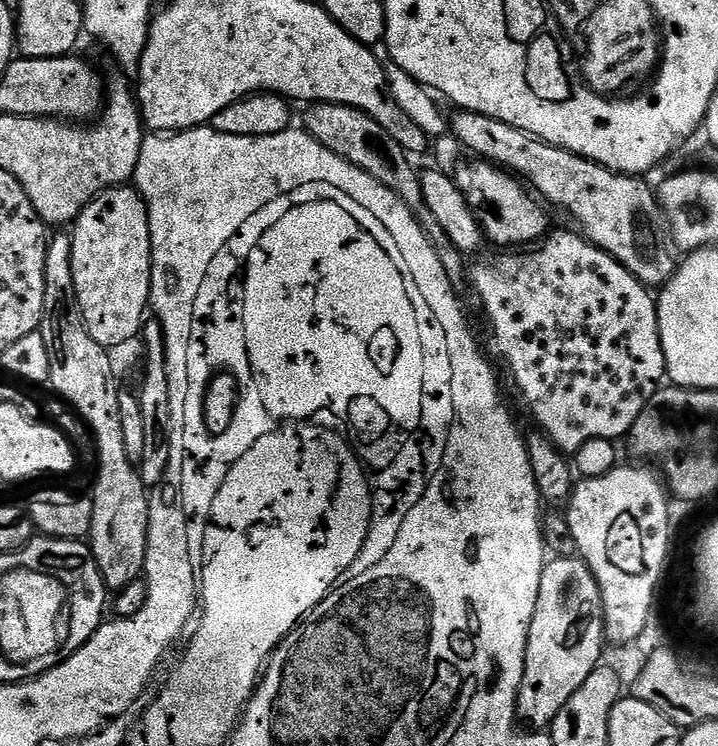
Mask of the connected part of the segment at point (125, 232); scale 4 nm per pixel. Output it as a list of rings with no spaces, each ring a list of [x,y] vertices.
[[[132,186],[107,188],[101,196],[94,197],[84,207],[70,235],[74,286],[78,290],[78,302],[82,306],[86,330],[90,330],[90,338],[109,350],[130,343],[135,336],[137,339],[146,323],[152,299],[152,234],[144,199]]]

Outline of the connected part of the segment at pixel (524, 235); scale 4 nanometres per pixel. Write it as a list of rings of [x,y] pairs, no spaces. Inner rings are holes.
[[[487,162],[472,163],[476,164],[468,164],[461,170],[458,183],[476,213],[485,237],[491,243],[493,240],[496,244],[520,244],[516,246],[528,246],[539,241],[549,231],[548,216],[528,197],[529,189],[503,168]]]

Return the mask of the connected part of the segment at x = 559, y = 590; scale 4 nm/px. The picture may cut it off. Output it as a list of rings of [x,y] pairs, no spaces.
[[[575,555],[561,560],[549,559],[544,565],[542,582],[538,590],[538,602],[534,606],[534,618],[530,622],[530,634],[526,642],[526,666],[522,674],[522,686],[516,703],[516,715],[525,725],[536,730],[547,729],[558,718],[558,710],[574,698],[578,686],[590,678],[595,668],[601,667],[606,649],[604,630],[604,603],[598,582],[587,564]]]

